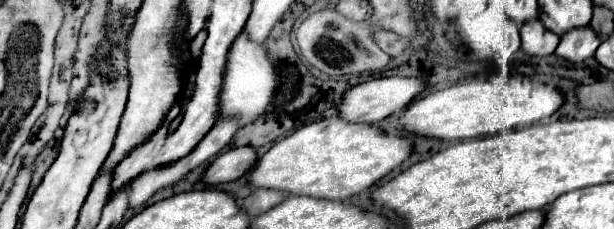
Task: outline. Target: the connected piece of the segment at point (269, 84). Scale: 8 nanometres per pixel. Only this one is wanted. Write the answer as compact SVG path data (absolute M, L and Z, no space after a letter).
M241 32L241 36L235 40L229 52L229 64L223 80L223 90L221 90L221 118L239 114L241 126L253 122L273 102L275 88L277 88L277 74L275 74L275 66L267 56L265 46L249 42L245 32Z

